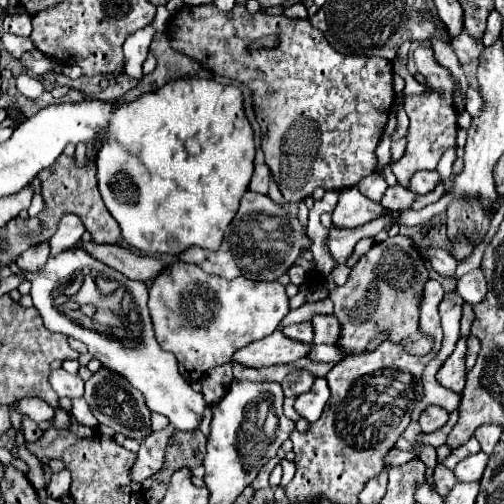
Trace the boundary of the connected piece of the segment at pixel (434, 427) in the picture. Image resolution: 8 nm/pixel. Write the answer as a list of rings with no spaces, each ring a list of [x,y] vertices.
[[[428,405],[420,415],[420,427],[424,433],[434,433],[448,423],[448,411],[440,405]]]

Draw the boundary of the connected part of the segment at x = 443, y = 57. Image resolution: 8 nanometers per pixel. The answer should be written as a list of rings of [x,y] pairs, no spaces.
[[[432,38],[430,41],[434,49],[435,57],[438,63],[446,67],[459,80],[461,85],[461,98],[465,100],[466,90],[469,87],[467,76],[461,68],[459,60],[451,46],[451,43],[444,43],[443,41]]]

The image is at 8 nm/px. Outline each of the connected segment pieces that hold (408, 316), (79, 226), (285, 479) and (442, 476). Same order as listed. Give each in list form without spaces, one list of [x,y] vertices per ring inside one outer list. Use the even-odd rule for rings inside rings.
[[[408,235],[388,237],[376,243],[352,267],[348,281],[330,293],[334,315],[340,321],[340,337],[336,347],[346,355],[358,355],[378,335],[386,335],[392,343],[402,343],[410,355],[426,355],[434,347],[434,339],[420,331],[420,303],[428,281],[428,261],[420,255],[414,239]]]
[[[74,213],[64,215],[58,225],[56,235],[50,239],[50,255],[58,255],[58,253],[62,253],[62,249],[66,251],[66,249],[74,247],[80,241],[84,231],[86,231],[84,223],[78,215],[74,215]]]
[[[282,459],[280,461],[280,465],[282,465],[283,475],[280,482],[280,486],[283,488],[292,481],[294,477],[294,473],[296,473],[296,465],[294,465],[294,461],[288,461],[288,459]]]
[[[438,463],[436,465],[436,469],[434,469],[434,485],[436,485],[436,491],[442,495],[442,497],[446,497],[450,491],[452,491],[452,487],[456,485],[456,475],[454,475],[454,471],[452,469],[448,469],[448,467],[444,467],[442,463]]]

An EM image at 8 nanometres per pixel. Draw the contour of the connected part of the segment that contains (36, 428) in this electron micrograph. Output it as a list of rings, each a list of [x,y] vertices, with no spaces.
[[[24,419],[22,427],[24,427],[24,437],[26,437],[28,443],[34,443],[42,435],[42,427],[32,419]]]

